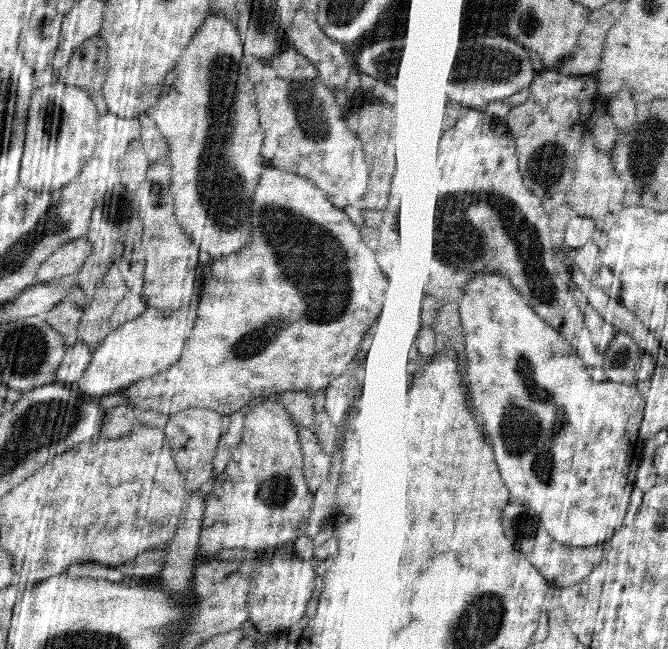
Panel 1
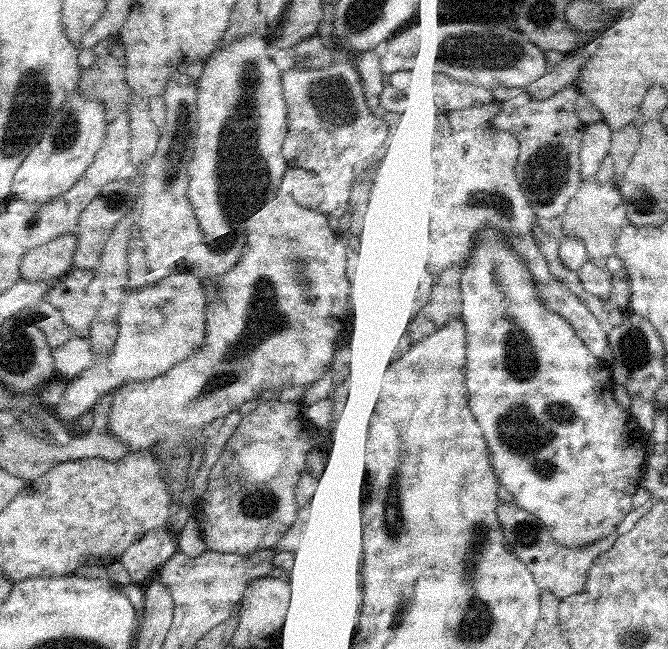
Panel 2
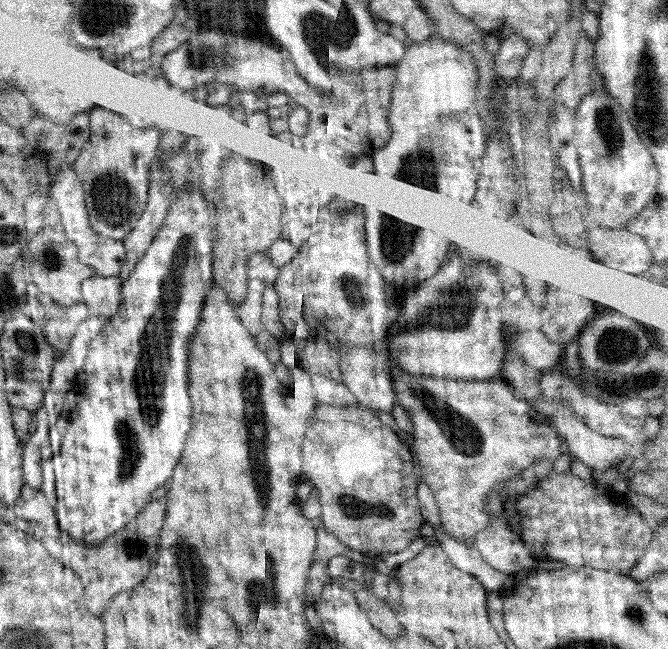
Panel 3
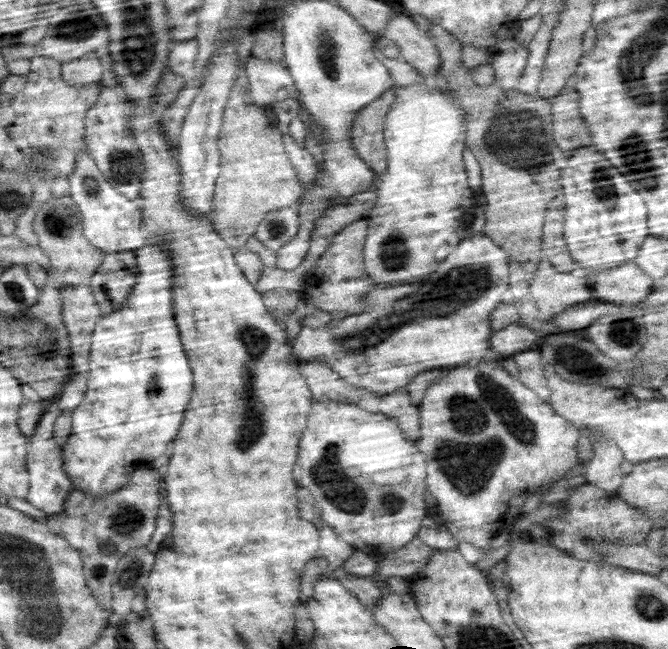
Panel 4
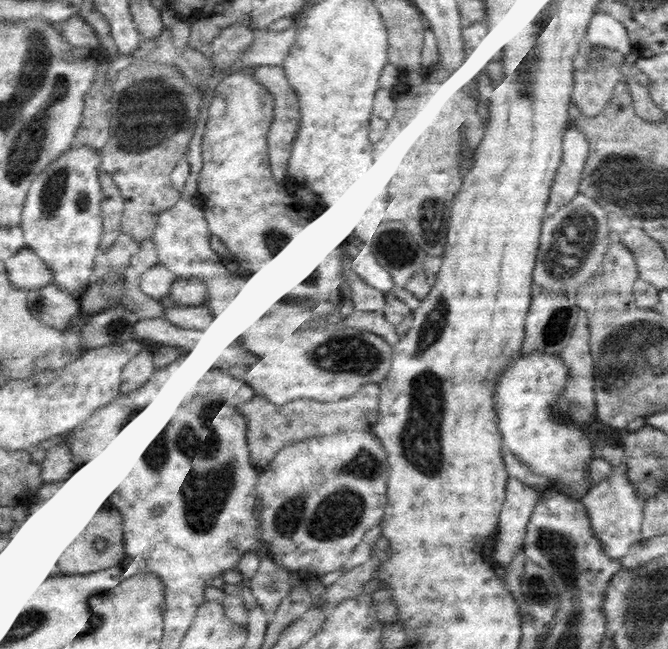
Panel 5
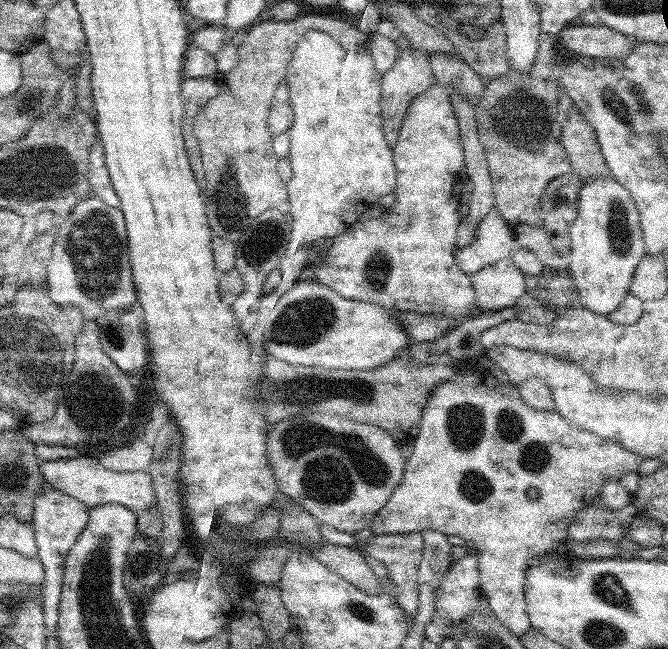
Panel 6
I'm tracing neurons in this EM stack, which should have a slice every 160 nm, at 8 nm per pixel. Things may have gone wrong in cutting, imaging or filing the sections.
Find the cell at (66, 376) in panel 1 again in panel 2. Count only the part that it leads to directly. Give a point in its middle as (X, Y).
(69, 360)

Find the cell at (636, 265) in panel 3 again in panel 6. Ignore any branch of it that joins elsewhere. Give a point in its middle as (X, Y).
(651, 283)

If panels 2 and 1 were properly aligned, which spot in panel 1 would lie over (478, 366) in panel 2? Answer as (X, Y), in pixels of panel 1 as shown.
(483, 357)

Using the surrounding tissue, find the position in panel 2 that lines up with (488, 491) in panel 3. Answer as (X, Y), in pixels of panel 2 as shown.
(146, 485)

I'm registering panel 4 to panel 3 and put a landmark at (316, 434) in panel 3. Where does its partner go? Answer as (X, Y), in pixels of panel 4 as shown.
(323, 428)

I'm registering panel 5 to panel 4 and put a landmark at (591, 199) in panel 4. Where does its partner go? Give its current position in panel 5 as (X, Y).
(75, 179)

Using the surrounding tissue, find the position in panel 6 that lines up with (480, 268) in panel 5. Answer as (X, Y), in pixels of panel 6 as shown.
(184, 262)

